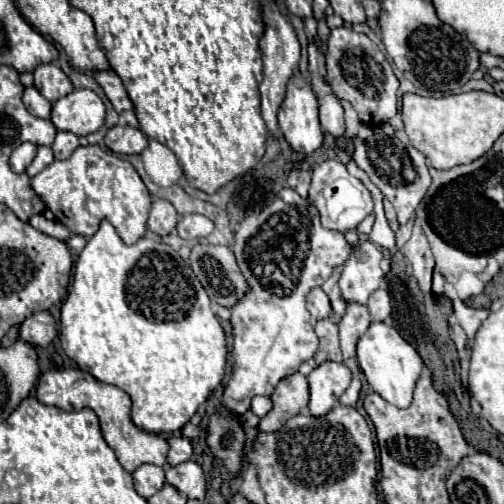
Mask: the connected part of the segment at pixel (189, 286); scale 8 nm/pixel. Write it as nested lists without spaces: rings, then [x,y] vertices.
[[[103,221],[99,225],[99,231],[87,241],[85,249],[79,253],[79,259],[75,263],[73,285],[71,285],[71,289],[67,293],[67,299],[65,299],[65,303],[60,309],[60,325],[59,339],[65,355],[69,359],[73,359],[79,365],[79,369],[91,373],[95,379],[123,389],[133,401],[131,421],[139,429],[145,429],[145,431],[151,431],[151,433],[175,433],[175,431],[181,431],[181,427],[199,409],[199,405],[209,401],[209,397],[215,393],[215,389],[223,383],[223,377],[225,377],[225,371],[227,371],[227,337],[225,337],[225,331],[223,331],[217,315],[211,311],[211,301],[207,297],[207,291],[203,289],[199,279],[195,279],[195,273],[191,271],[189,263],[171,245],[167,245],[163,241],[153,241],[153,239],[141,237],[133,245],[123,243],[119,239],[119,235],[117,235],[115,227],[109,221]]]

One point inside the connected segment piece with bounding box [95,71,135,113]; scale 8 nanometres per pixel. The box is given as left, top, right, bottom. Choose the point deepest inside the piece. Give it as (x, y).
(116, 93)

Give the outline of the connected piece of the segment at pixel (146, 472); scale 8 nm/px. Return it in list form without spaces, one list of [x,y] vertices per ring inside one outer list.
[[[141,465],[133,473],[133,479],[135,479],[135,491],[145,499],[155,495],[165,485],[163,469],[157,465]]]

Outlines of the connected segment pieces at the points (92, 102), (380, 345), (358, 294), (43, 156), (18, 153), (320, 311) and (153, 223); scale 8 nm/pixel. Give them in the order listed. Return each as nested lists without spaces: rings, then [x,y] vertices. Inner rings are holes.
[[[75,89],[73,93],[61,97],[59,101],[53,103],[51,121],[59,131],[71,131],[75,135],[89,135],[89,133],[95,133],[103,125],[103,121],[105,121],[105,105],[103,105],[101,97],[95,91],[91,91],[91,89]]]
[[[371,323],[357,341],[357,361],[371,389],[379,393],[385,401],[395,407],[407,407],[411,403],[415,383],[423,369],[423,361],[395,327],[387,323]]]
[[[361,241],[353,247],[343,275],[339,279],[341,293],[347,301],[357,301],[357,303],[367,303],[367,297],[379,289],[383,271],[381,271],[381,247],[375,245],[373,241]]]
[[[39,147],[39,151],[37,151],[37,157],[33,159],[33,163],[31,163],[31,167],[27,167],[27,175],[37,175],[43,167],[47,167],[49,163],[53,161],[53,151],[51,151],[51,147]]]
[[[19,145],[19,147],[13,151],[9,165],[11,165],[11,169],[13,169],[15,173],[25,171],[25,145]]]
[[[315,287],[307,295],[307,309],[309,309],[309,313],[311,313],[313,319],[327,319],[331,315],[329,297],[325,295],[325,291],[321,287]]]
[[[155,199],[151,205],[151,213],[147,219],[147,229],[153,231],[155,235],[167,235],[175,229],[177,225],[177,211],[169,201]]]

